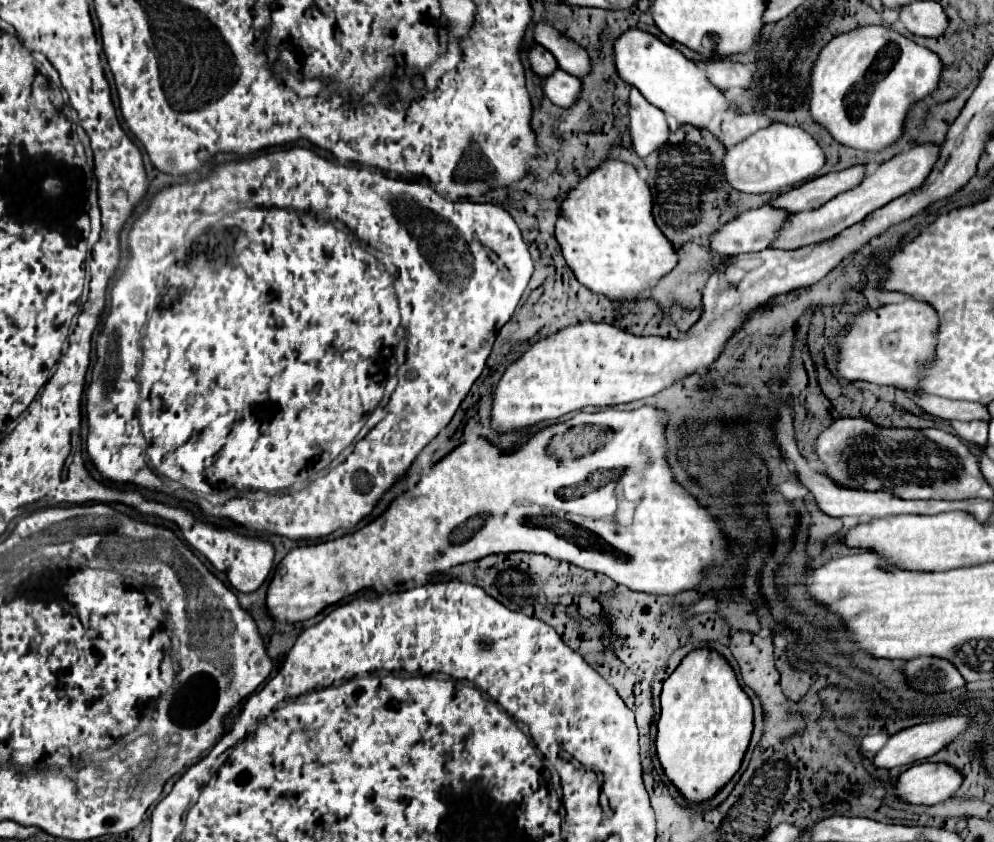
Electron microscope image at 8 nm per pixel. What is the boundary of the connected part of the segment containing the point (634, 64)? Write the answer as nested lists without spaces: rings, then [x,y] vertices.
[[[628,28],[614,42],[614,64],[620,80],[640,90],[640,94],[656,108],[670,112],[682,124],[692,124],[696,128],[706,128],[718,112],[728,112],[728,100],[718,92],[702,70],[688,60],[674,46],[664,44],[654,34],[640,28]]]

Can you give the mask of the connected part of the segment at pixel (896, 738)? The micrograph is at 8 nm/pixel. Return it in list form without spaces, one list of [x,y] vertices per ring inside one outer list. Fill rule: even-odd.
[[[946,716],[946,718],[940,718],[936,722],[930,722],[930,724],[918,724],[918,726],[906,728],[906,730],[888,738],[884,748],[874,756],[874,766],[882,768],[882,770],[892,770],[892,768],[908,766],[908,764],[918,762],[918,760],[926,760],[932,754],[936,754],[940,748],[944,748],[948,742],[958,738],[966,730],[966,726],[968,726],[966,716]]]

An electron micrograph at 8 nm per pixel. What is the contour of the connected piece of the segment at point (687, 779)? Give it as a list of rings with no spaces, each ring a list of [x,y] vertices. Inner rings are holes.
[[[694,650],[690,652],[680,668],[668,676],[660,694],[662,710],[656,724],[656,756],[662,764],[666,778],[684,796],[688,804],[702,804],[712,800],[740,770],[742,758],[752,738],[752,702],[740,688],[734,670],[716,650]]]

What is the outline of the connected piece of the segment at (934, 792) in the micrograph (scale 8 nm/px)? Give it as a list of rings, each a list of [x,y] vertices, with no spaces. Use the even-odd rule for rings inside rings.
[[[914,764],[892,784],[892,794],[908,804],[934,806],[948,800],[960,788],[960,774],[948,764]]]

